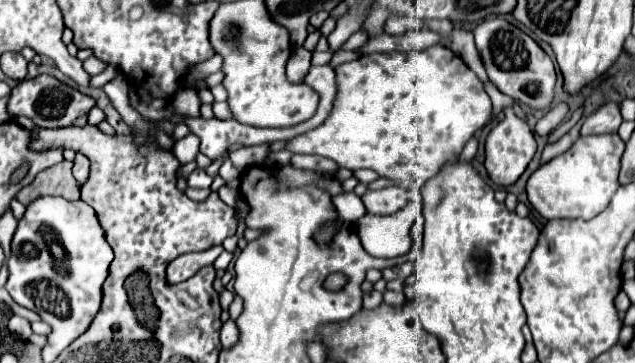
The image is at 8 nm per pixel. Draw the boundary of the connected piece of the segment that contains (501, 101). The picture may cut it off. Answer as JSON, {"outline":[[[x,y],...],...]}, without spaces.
{"outline":[[[487,82],[487,84],[485,84],[485,90],[487,90],[487,94],[489,94],[491,102],[493,102],[493,114],[491,114],[491,120],[495,120],[495,118],[497,118],[497,114],[501,114],[505,108],[513,106],[513,100],[511,100],[509,96],[501,94],[501,92],[491,84],[491,82]]]}

